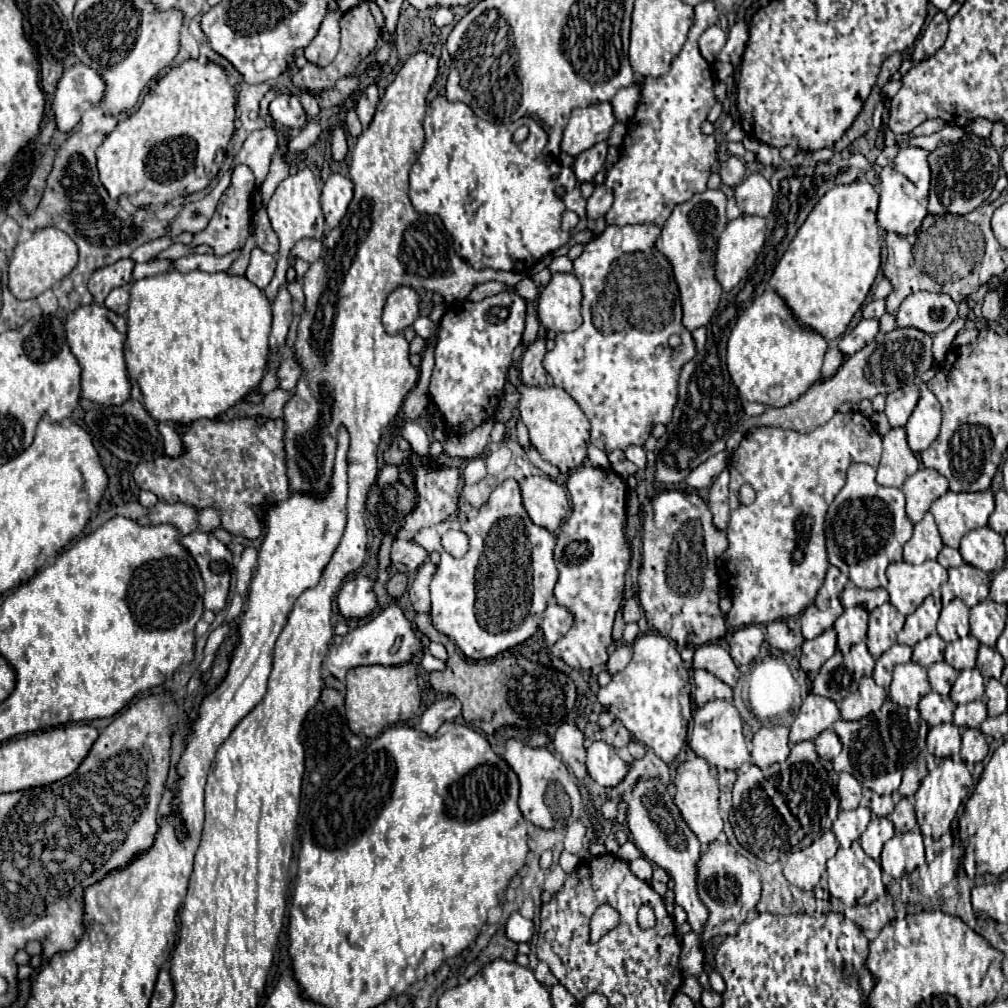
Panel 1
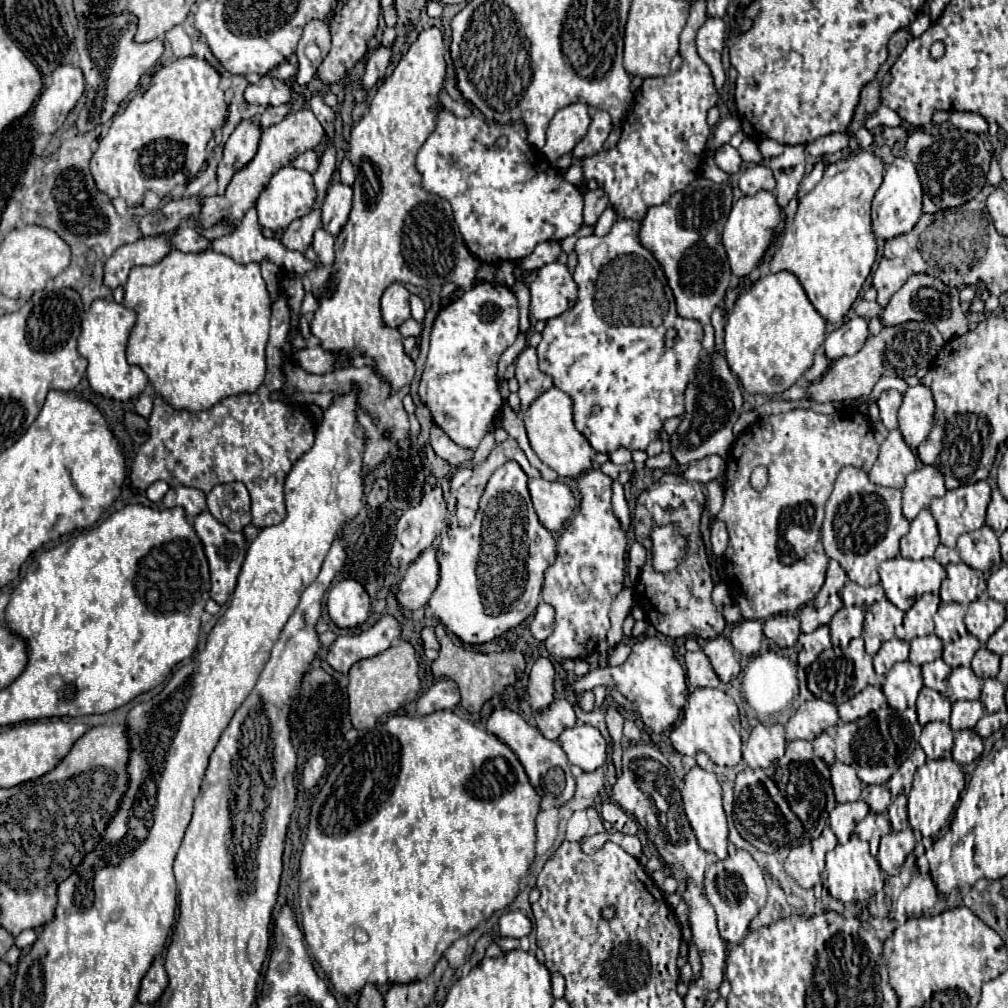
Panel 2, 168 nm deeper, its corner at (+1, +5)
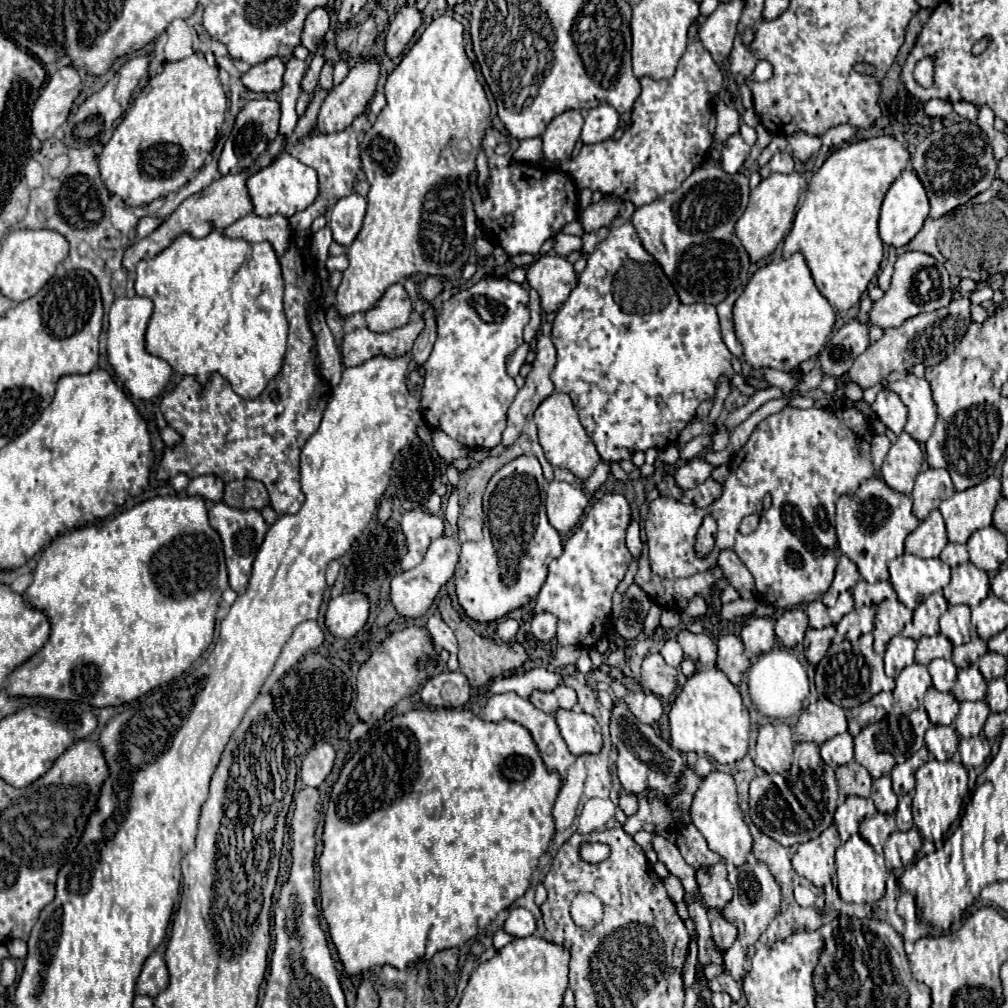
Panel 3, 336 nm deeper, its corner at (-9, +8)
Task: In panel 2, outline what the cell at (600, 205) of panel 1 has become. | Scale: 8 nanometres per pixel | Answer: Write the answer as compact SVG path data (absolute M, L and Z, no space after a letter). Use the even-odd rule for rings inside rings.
M588 190L584 192L584 224L594 226L600 218L600 214L606 210L608 198L604 190Z

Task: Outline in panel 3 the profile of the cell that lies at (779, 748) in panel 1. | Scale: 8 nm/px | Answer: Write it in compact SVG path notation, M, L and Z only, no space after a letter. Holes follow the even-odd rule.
M786 723L762 725L754 751L756 751L754 763L766 773L788 771L788 767L792 765L792 751L794 751L790 727Z

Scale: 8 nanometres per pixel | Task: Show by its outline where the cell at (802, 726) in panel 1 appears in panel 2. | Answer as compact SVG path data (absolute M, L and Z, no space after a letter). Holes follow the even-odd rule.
M812 698L798 706L786 724L786 740L814 740L818 734L838 724L836 706L820 698Z

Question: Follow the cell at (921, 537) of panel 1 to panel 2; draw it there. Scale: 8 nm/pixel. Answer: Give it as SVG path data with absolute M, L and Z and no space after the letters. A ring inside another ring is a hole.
M922 510L912 522L910 532L900 540L900 554L910 560L932 558L936 546L940 544L936 520L932 518L930 510Z

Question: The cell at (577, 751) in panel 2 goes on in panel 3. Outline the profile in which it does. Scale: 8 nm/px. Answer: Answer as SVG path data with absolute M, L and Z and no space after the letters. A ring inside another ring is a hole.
M580 709L558 711L556 723L572 755L598 755L602 751L602 729L592 715Z

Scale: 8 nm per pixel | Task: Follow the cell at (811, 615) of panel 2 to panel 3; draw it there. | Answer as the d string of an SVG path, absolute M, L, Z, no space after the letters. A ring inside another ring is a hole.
M812 601L806 607L806 615L810 619L810 627L814 629L822 629L832 625L832 619L828 617L828 607L822 601Z

